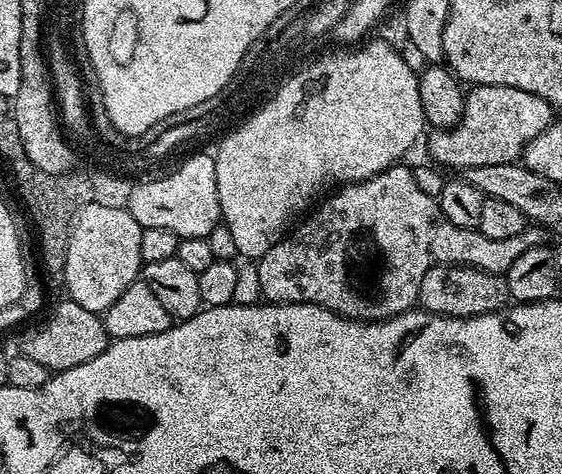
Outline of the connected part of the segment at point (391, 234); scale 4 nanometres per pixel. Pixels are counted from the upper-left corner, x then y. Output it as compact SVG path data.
M406 164L392 165L363 182L343 185L330 196L327 202L319 201L289 231L288 236L282 237L276 245L268 248L268 252L264 252L262 258L257 259L262 298L267 303L307 302L331 310L341 318L383 322L385 318L415 309L420 280L428 268L474 266L477 270L505 275L520 252L544 242L543 231L538 228L528 228L509 240L488 240L477 228L469 230L452 224L452 220L448 220L438 207L438 199L420 192L413 169Z

